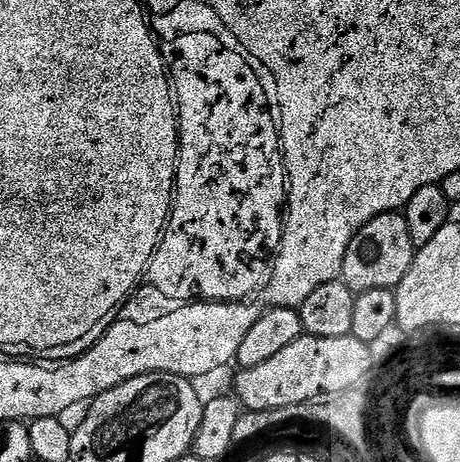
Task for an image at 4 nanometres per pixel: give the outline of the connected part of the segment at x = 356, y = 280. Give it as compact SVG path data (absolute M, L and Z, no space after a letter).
M389 211L380 217L370 219L368 225L352 237L352 245L348 245L348 253L344 253L344 265L340 269L340 278L348 289L355 293L368 289L388 289L394 291L404 281L404 273L414 260L415 247L412 236L408 233L408 221L405 214Z

